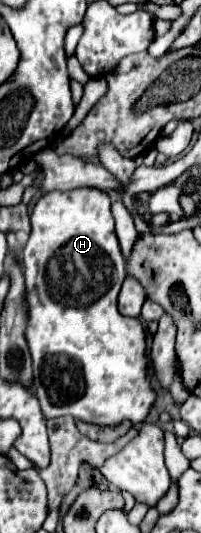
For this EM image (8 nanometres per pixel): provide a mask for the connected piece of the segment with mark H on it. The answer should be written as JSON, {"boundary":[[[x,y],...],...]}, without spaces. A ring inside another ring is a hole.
{"boundary":[[[77,188],[69,192],[47,192],[43,194],[31,214],[31,236],[23,248],[23,276],[27,286],[27,304],[29,304],[29,324],[27,324],[27,342],[33,356],[33,392],[41,404],[45,418],[59,418],[59,416],[73,416],[75,420],[83,420],[87,424],[95,426],[117,426],[123,422],[131,422],[133,426],[143,424],[147,414],[151,412],[151,406],[157,398],[149,378],[147,378],[147,342],[145,342],[145,328],[139,318],[127,318],[121,316],[117,307],[117,298],[123,278],[127,274],[127,262],[121,256],[119,242],[113,228],[113,216],[111,216],[111,200],[107,192],[95,190],[95,188]]]}

